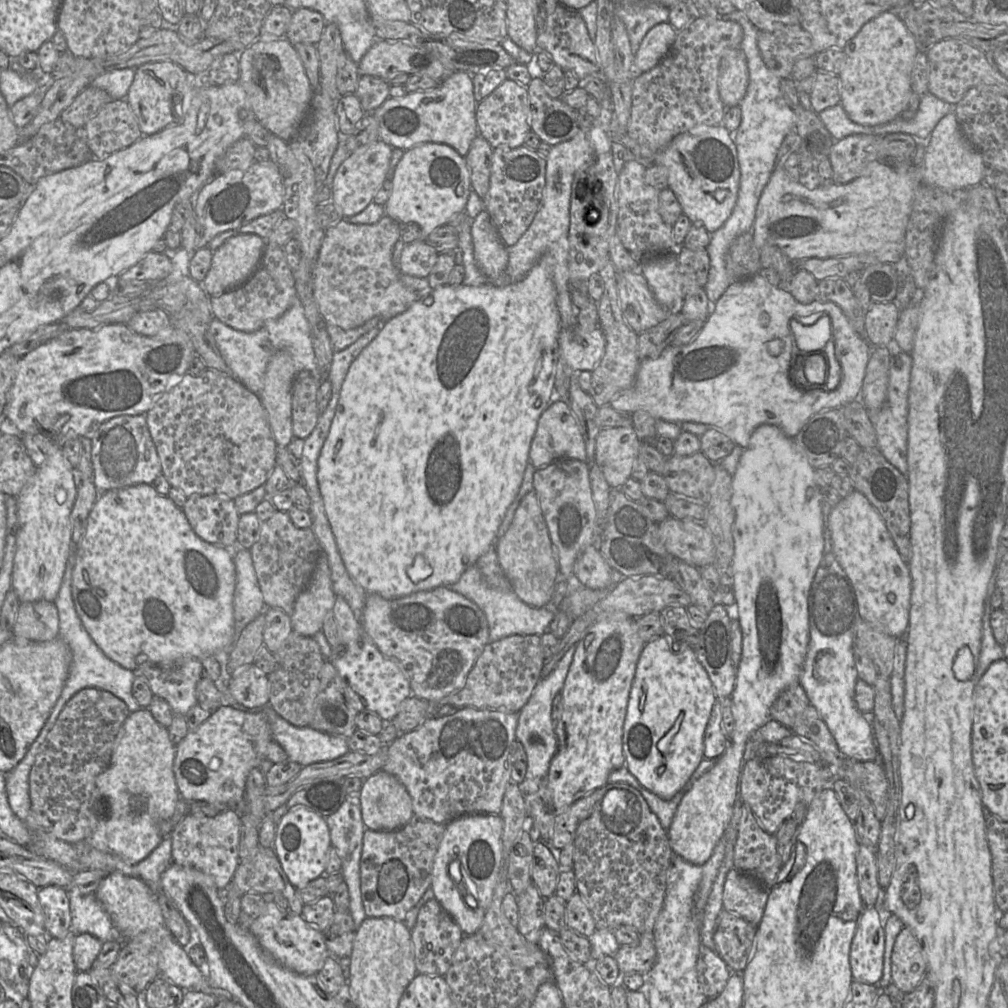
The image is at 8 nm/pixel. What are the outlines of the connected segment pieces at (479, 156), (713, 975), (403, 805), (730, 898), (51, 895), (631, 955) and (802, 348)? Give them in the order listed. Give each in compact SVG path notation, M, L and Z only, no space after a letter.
M481 135L471 142L469 151L464 156L471 179L472 190L483 200L490 185L493 147Z
M703 944L700 946L696 970L699 984L707 999L722 993L732 973L722 958Z
M383 769L364 780L359 797L362 820L368 830L398 830L414 815L405 786Z
M738 869L727 873L723 908L754 926L760 923L768 900L768 890Z
M49 885L39 888L38 900L45 916L45 931L54 939L62 939L70 931L71 913L68 890Z
M653 934L640 935L636 945L623 945L615 955L621 972L647 974L656 960Z
M823 315L813 325L809 326L792 319L790 330L800 355L819 354L831 339L831 319L829 316Z

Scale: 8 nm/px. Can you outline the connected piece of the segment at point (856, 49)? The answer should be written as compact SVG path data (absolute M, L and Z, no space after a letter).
M882 12L864 24L843 50L846 62L838 75L840 104L849 118L865 126L876 126L899 118L913 93L911 72L919 51L905 24L894 12Z

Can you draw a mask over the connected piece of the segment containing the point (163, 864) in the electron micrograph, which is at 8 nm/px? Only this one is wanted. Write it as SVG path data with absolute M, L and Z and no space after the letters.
M167 836L148 856L133 866L131 875L141 878L158 896L162 892L161 876L171 863L172 838Z

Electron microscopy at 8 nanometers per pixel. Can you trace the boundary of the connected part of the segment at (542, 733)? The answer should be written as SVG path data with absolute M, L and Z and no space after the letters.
M572 646L559 660L553 671L539 681L529 700L518 714L516 740L523 745L527 755L527 779L547 778L551 760L557 750L555 723L552 718L552 703L564 686L575 650L576 646Z

